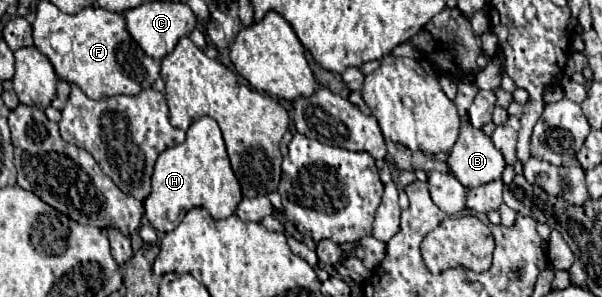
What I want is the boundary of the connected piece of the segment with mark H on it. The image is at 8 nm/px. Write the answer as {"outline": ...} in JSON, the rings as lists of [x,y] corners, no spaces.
{"outline":[[[203,116],[191,124],[183,144],[167,148],[165,152],[159,154],[151,186],[153,186],[151,194],[143,204],[145,204],[145,216],[159,234],[175,230],[181,218],[195,206],[205,208],[215,220],[227,218],[235,214],[235,208],[243,198],[239,182],[227,158],[221,130],[217,122],[209,116]]]}

